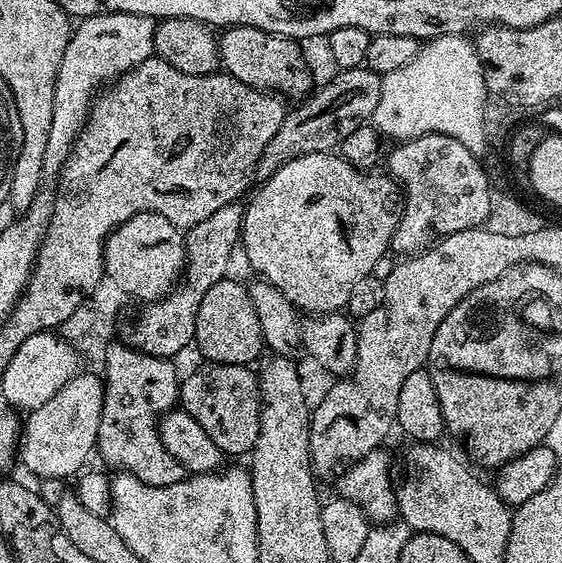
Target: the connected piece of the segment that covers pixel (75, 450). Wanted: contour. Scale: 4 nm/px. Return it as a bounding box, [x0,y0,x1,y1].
[18,374,104,480]

